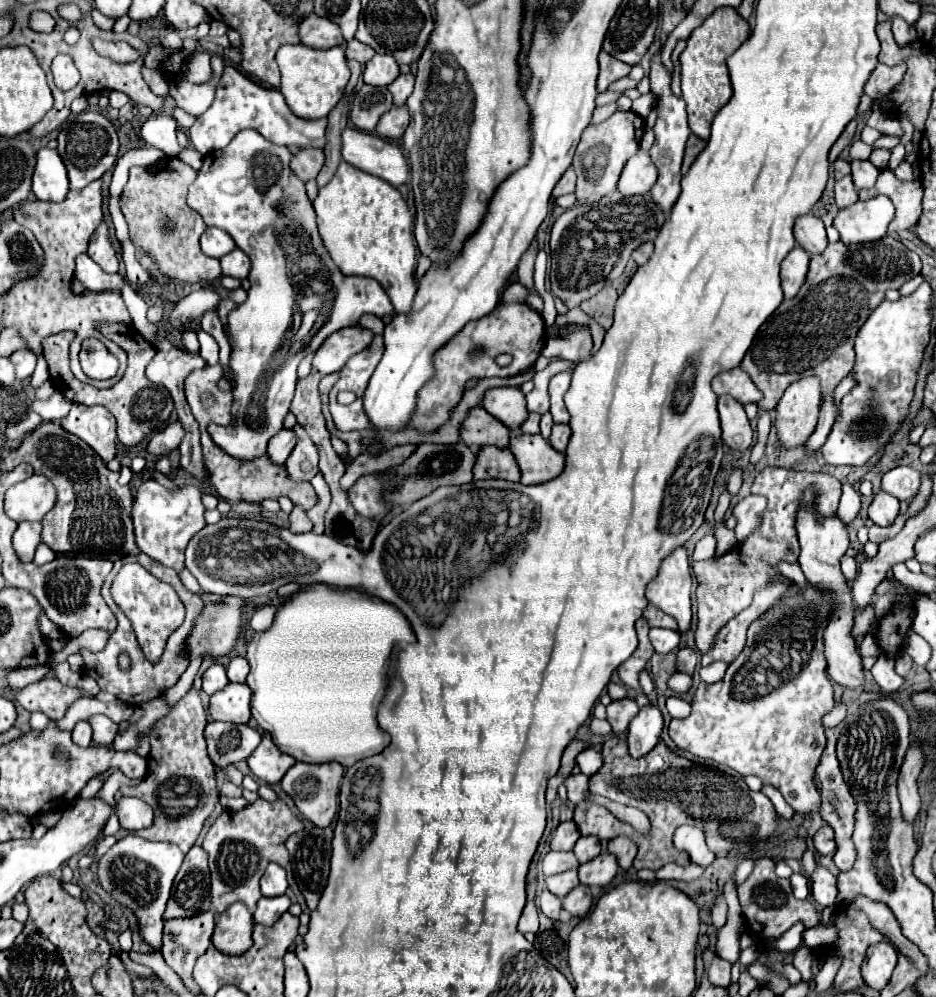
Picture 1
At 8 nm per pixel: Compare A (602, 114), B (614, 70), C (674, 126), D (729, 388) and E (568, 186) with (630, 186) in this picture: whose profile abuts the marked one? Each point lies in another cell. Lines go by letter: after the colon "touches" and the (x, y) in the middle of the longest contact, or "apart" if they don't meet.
A: apart
B: apart
C: touches (656, 169)
D: apart
E: apart

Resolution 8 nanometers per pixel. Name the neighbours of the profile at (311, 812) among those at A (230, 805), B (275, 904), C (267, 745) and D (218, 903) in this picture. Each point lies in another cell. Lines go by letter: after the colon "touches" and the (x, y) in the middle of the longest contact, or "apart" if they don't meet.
A: apart
B: apart
C: touches (286, 771)
D: touches (301, 817)

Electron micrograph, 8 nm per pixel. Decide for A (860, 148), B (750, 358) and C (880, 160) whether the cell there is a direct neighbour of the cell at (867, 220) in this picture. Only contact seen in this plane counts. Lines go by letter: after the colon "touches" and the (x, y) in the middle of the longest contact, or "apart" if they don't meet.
A: apart
B: touches (861, 242)
C: apart

